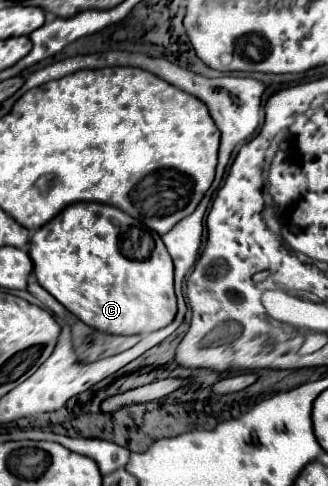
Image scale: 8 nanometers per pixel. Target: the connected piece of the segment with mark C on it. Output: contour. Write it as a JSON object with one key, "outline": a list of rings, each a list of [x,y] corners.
{"outline":[[[75,203],[63,213],[55,215],[47,225],[31,237],[31,261],[39,285],[47,289],[67,311],[77,315],[83,323],[113,335],[137,335],[163,329],[175,319],[177,301],[173,291],[173,261],[157,239],[139,219],[105,203]]]}

